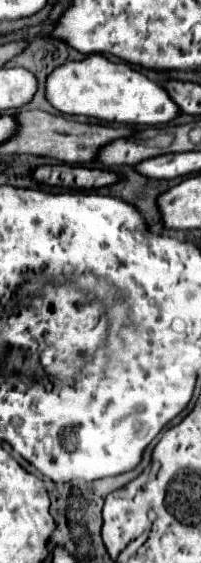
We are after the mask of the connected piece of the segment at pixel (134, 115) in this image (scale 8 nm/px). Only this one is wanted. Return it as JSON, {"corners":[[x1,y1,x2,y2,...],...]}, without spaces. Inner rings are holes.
{"corners":[[91,54,83,60,67,62,55,68,47,78,47,100,65,114,91,116,119,124,167,124,181,110,171,96,141,72,123,62,111,62,103,54]]}

